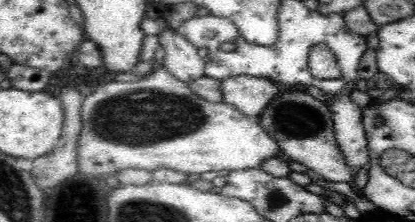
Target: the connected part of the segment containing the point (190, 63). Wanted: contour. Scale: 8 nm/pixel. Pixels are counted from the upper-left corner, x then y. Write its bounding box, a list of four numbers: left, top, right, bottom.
[157,27,207,82]

